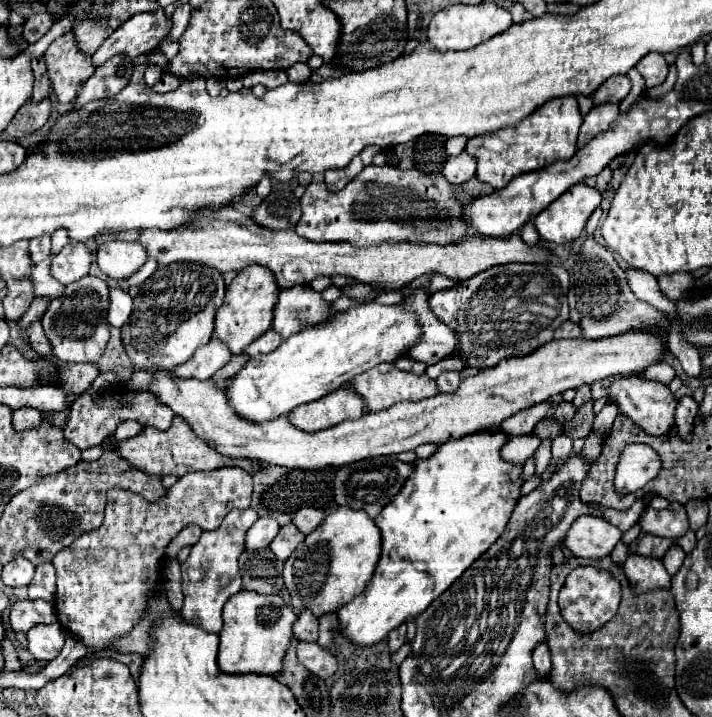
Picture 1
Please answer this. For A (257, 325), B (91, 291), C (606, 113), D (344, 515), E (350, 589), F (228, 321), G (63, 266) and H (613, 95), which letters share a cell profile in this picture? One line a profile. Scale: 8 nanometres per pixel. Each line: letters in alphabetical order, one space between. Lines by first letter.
A F
B
C
D E
G
H

